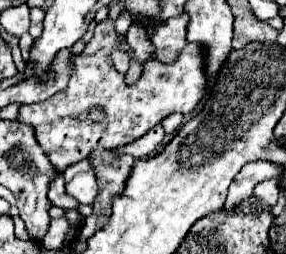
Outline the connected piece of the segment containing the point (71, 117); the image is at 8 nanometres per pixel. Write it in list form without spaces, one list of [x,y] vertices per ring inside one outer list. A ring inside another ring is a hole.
[[[110,18],[98,22],[94,38],[86,44],[84,52],[72,56],[74,74],[70,76],[68,88],[43,102],[20,107],[16,120],[33,127],[36,140],[58,172],[64,172],[70,164],[80,162],[96,148],[110,150],[142,138],[148,130],[174,112],[190,114],[204,96],[204,56],[196,44],[186,44],[174,64],[146,60],[142,66],[142,76],[134,84],[126,84],[126,74],[120,74],[114,68],[112,50],[116,44],[120,44],[132,58],[134,52],[126,42],[126,36],[118,36],[114,22]],[[94,104],[104,106],[108,114],[100,124],[92,124],[88,118],[88,108]]]

